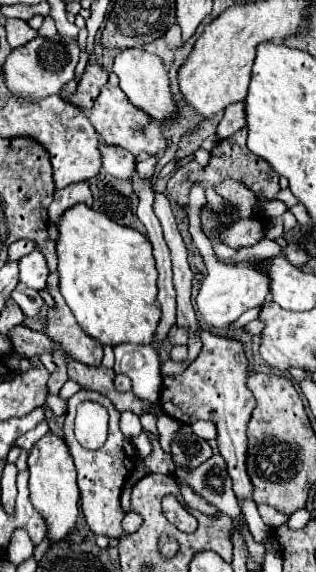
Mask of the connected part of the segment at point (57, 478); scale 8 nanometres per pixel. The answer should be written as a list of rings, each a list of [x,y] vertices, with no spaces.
[[[48,431],[30,449],[28,469],[30,469],[30,501],[42,513],[42,517],[46,517],[48,539],[52,543],[60,541],[62,537],[66,537],[70,529],[74,529],[76,519],[78,519],[78,501],[80,501],[78,487],[76,487],[74,461],[72,461],[72,455],[68,453],[64,439]]]

